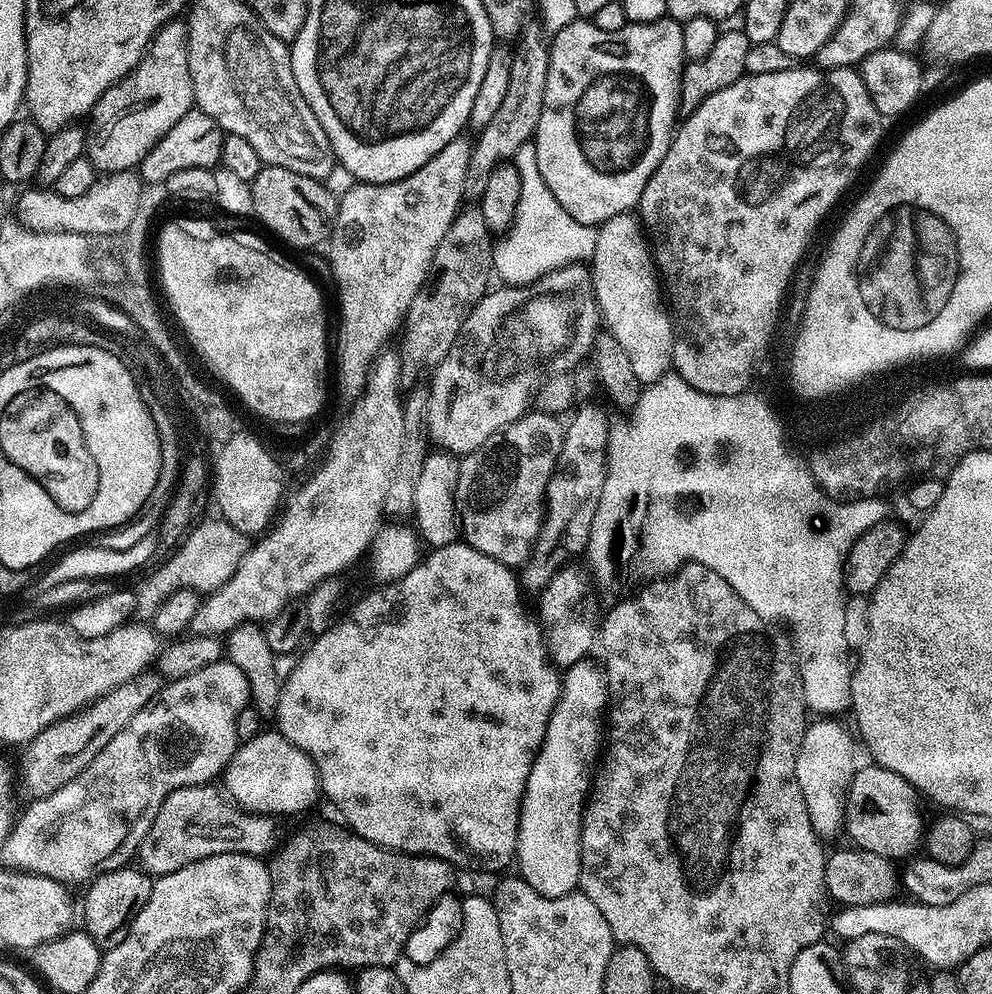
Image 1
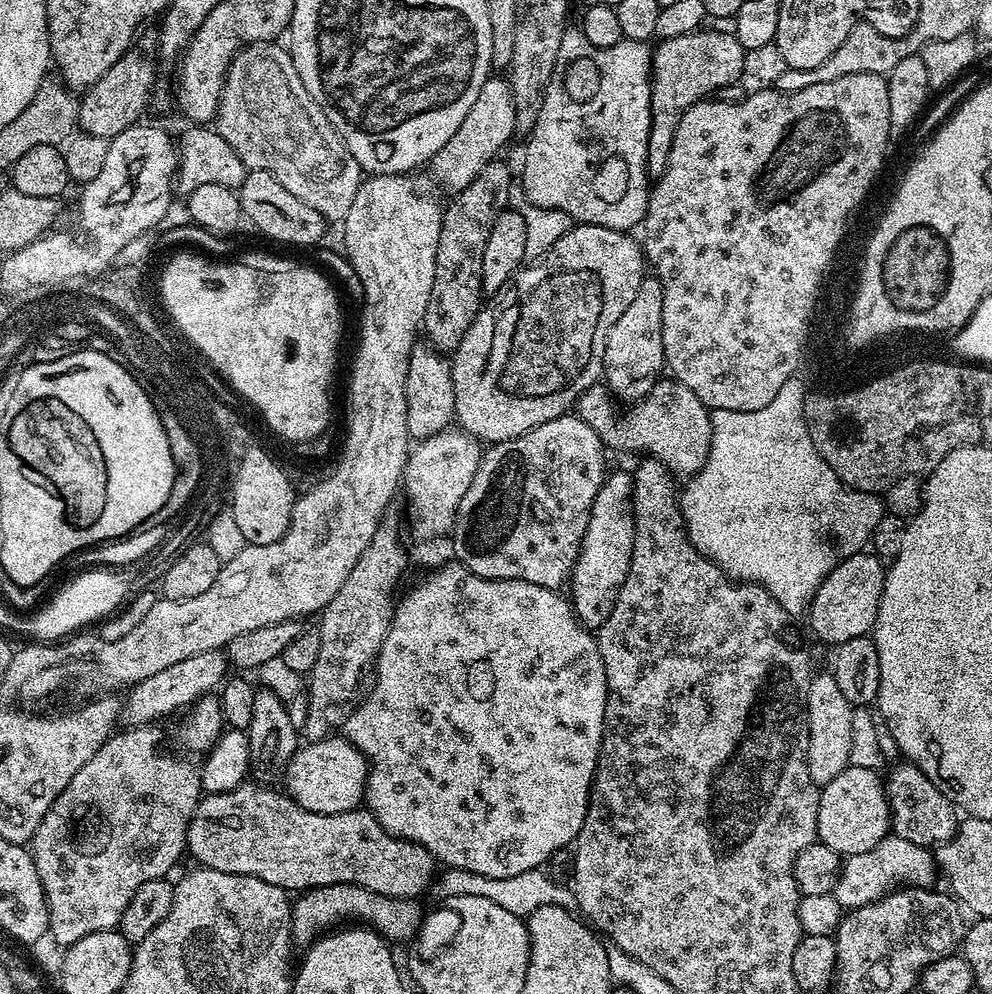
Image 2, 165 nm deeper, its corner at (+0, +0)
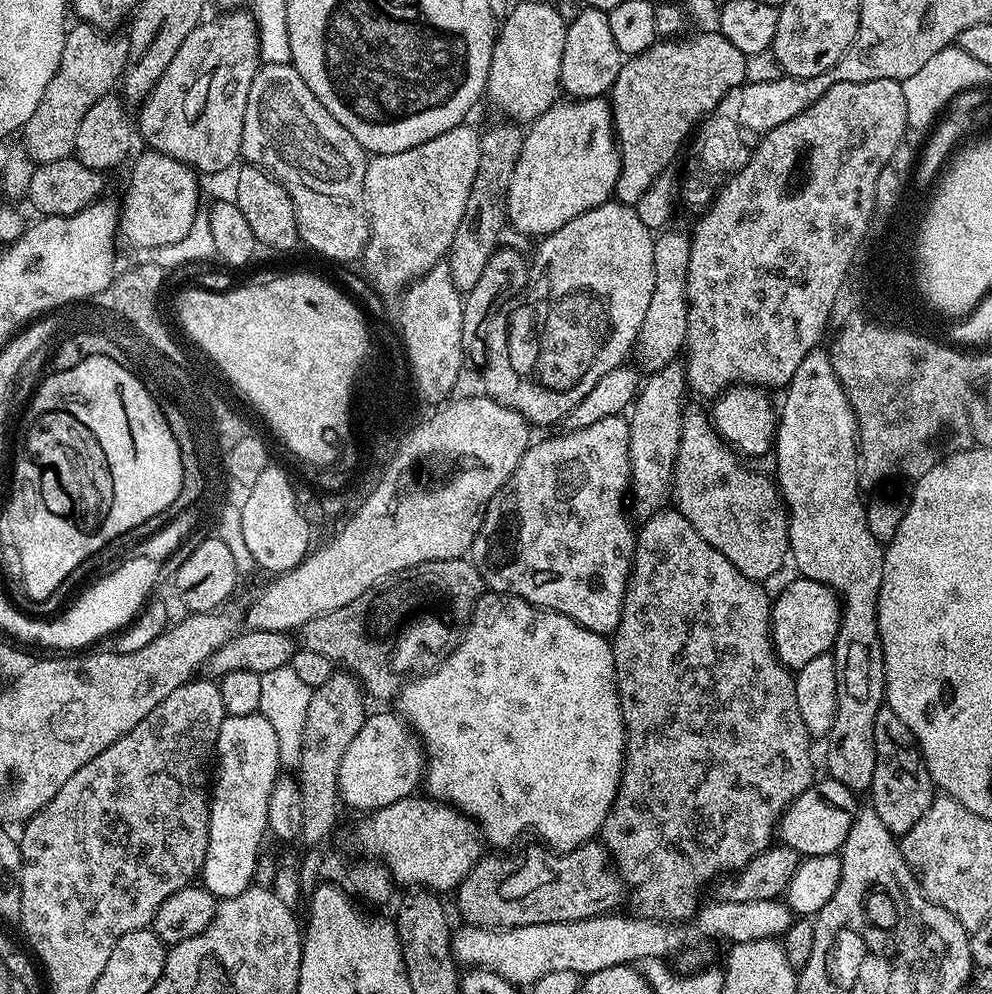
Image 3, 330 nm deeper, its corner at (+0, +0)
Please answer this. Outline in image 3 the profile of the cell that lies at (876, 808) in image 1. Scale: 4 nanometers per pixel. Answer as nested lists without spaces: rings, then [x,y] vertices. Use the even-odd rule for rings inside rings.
[[[831,778],[817,779],[782,814],[778,825],[779,839],[801,857],[830,856],[839,853],[850,834],[852,818],[858,811],[857,793]]]

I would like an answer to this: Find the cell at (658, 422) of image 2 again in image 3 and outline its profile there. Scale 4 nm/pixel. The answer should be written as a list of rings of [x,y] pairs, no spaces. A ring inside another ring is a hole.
[[[689,407],[684,413],[684,425],[682,426],[682,438],[678,458],[672,475],[675,507],[702,534],[714,550],[726,554],[746,578],[757,582],[768,582],[768,579],[783,566],[784,560],[789,559],[788,551],[788,518],[789,510],[784,503],[779,487],[771,475],[763,476],[744,464],[739,464],[737,453],[729,445],[724,443],[720,433],[712,424],[709,413],[700,408]]]

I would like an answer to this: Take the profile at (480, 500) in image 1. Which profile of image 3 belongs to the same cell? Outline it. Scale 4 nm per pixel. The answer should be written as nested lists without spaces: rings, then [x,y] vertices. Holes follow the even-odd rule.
[[[623,415],[607,416],[602,418],[602,422],[594,422],[594,426],[574,428],[563,434],[565,436],[552,436],[549,440],[538,441],[537,444],[536,441],[529,443],[507,482],[490,498],[488,508],[484,512],[484,521],[472,543],[470,559],[485,585],[493,593],[517,596],[526,602],[535,604],[537,608],[549,608],[551,612],[569,616],[574,622],[586,626],[586,630],[594,630],[600,636],[611,637],[622,618],[624,595],[628,589],[628,580],[632,576],[632,561],[636,559],[638,537],[637,529],[635,527],[632,529],[633,517],[626,507],[626,497],[630,492],[632,478],[630,474],[630,426]]]

